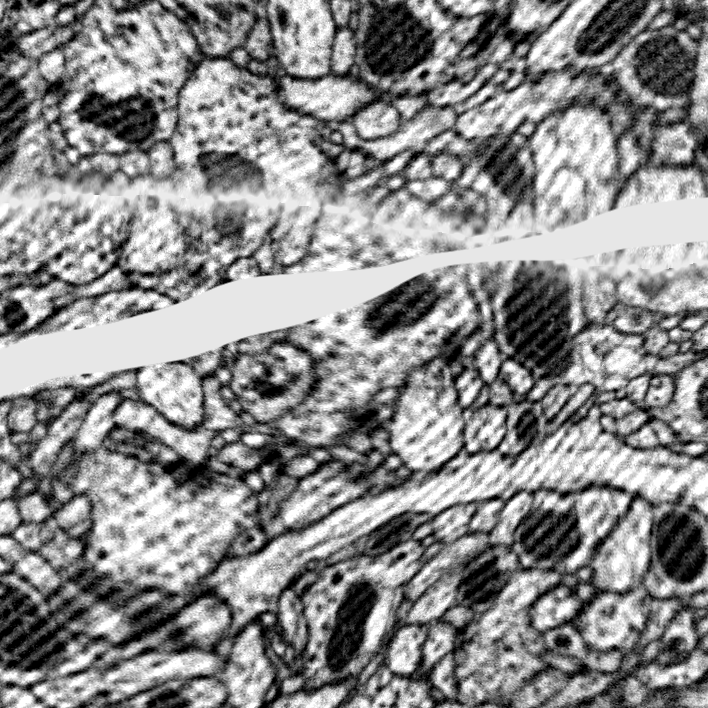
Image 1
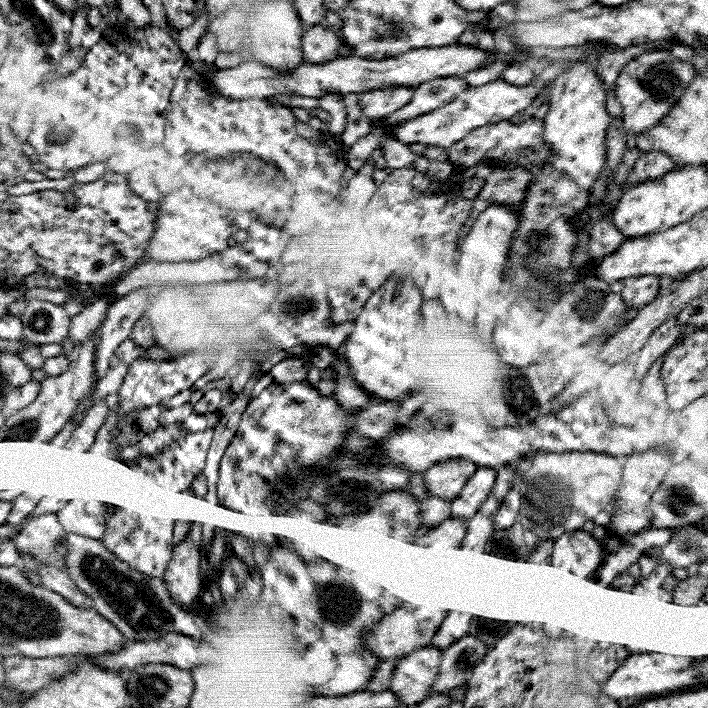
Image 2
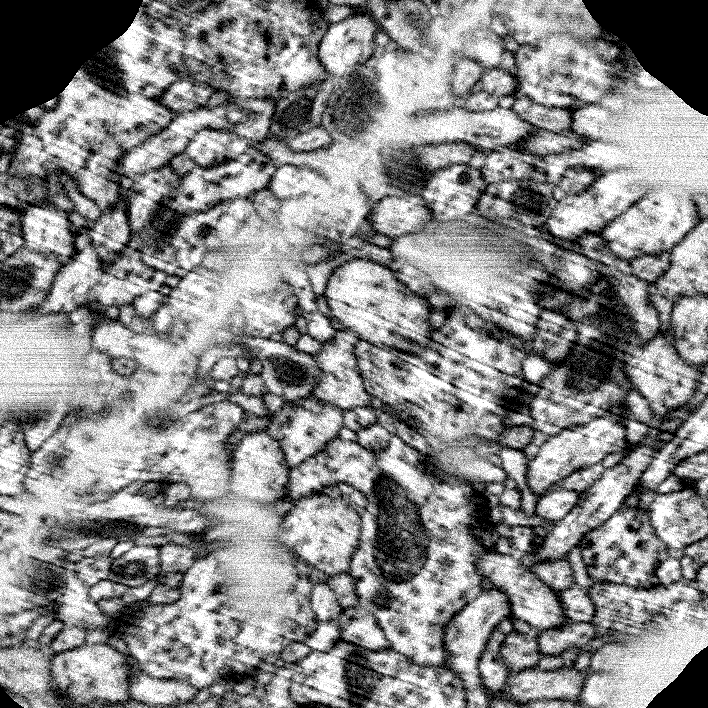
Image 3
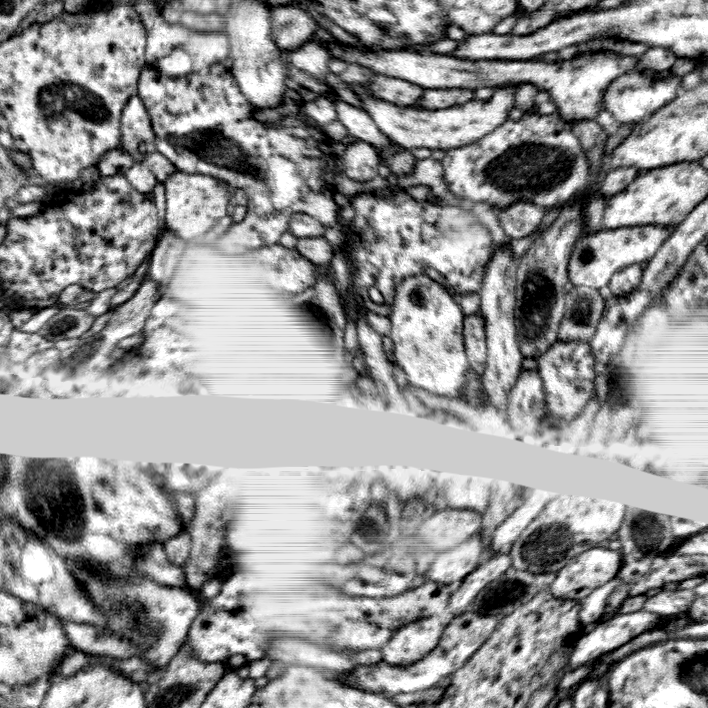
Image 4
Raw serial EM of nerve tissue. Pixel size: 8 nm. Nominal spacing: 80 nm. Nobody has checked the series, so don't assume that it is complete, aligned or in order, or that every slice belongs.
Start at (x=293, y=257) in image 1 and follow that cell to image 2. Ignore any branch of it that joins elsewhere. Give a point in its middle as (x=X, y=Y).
(x=361, y=187)

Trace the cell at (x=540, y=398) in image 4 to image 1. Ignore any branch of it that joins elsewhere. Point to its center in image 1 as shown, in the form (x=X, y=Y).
(x=486, y=429)

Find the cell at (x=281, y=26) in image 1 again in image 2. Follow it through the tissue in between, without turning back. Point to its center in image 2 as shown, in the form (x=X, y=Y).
(x=274, y=35)

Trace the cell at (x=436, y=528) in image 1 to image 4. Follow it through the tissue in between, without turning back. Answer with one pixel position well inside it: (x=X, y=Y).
(x=446, y=530)

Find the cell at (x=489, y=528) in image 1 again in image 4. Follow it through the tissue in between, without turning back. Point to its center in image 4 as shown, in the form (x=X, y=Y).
(x=454, y=565)

